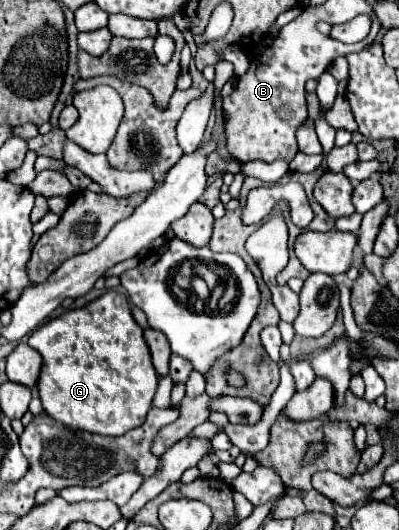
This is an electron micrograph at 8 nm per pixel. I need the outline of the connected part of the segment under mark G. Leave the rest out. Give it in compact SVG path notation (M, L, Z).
M107 291L105 295L97 297L95 301L91 301L81 309L65 311L63 315L35 329L29 335L27 343L35 351L39 351L43 357L37 391L39 391L43 409L55 421L73 429L85 429L89 433L113 435L113 437L143 425L147 411L151 409L159 377L153 369L151 353L143 339L143 329L135 323L129 309L129 299L123 297L123 293Z

